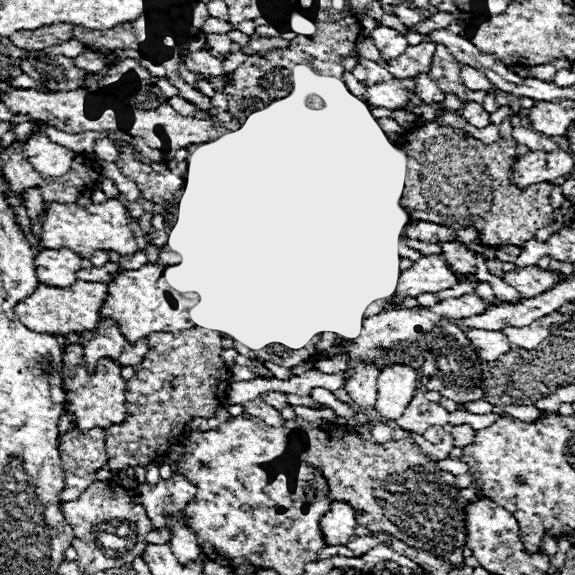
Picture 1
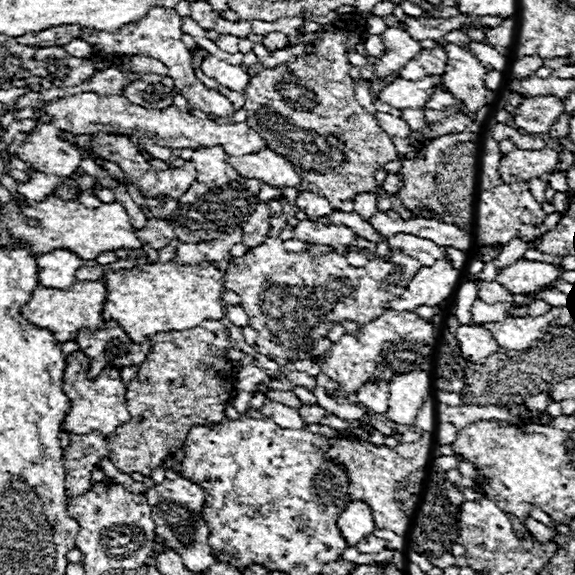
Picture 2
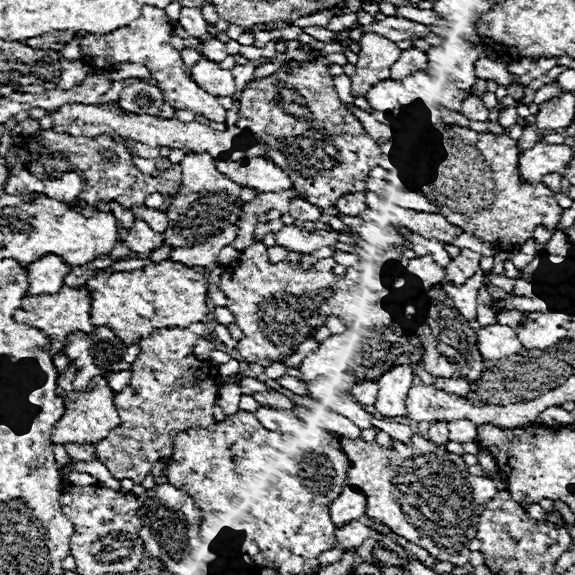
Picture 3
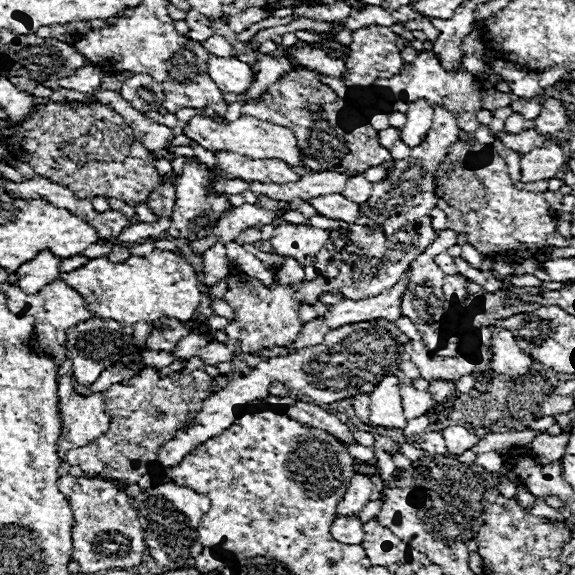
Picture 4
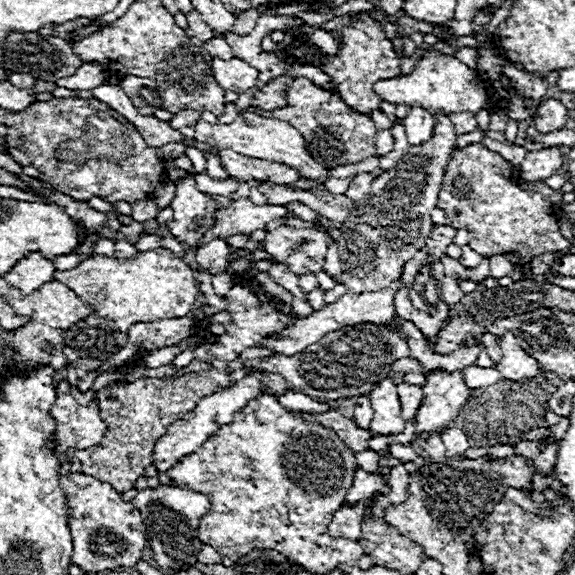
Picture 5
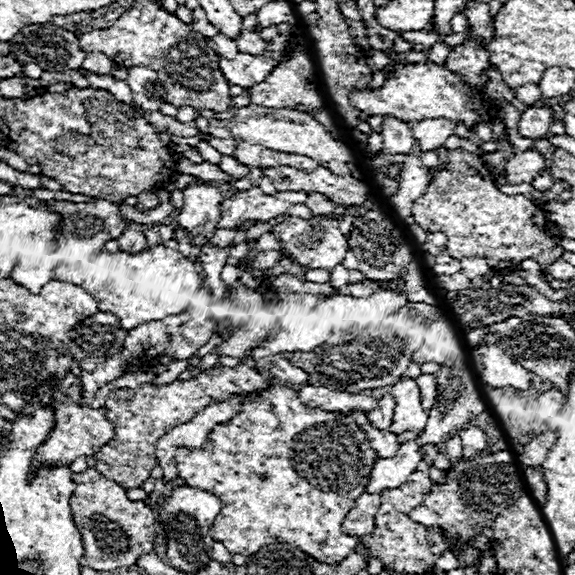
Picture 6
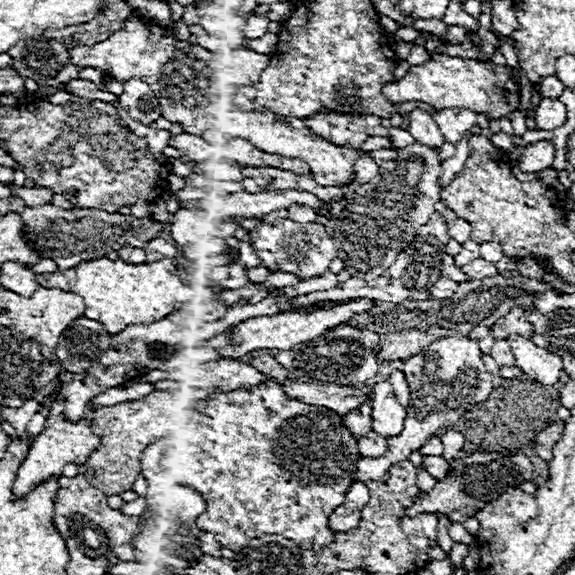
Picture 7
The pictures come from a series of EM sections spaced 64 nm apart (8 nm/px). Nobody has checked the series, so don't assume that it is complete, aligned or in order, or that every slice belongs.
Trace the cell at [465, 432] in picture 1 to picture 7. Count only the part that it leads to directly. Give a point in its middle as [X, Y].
[453, 443]

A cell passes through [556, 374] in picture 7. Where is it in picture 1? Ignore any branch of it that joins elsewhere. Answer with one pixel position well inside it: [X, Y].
[490, 345]

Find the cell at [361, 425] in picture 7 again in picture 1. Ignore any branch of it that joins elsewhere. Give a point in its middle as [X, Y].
[362, 388]

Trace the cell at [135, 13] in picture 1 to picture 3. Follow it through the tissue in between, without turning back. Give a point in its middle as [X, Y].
[29, 8]

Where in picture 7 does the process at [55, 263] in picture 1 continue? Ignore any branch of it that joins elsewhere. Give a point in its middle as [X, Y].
[13, 277]

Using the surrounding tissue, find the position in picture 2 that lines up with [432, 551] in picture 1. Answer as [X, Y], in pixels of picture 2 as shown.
[417, 548]

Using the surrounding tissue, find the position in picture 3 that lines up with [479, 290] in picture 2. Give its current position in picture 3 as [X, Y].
[498, 287]

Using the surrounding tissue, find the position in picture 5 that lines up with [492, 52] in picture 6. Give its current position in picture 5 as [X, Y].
[509, 48]

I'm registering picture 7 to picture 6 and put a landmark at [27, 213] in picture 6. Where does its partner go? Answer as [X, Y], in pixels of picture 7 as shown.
[26, 224]

